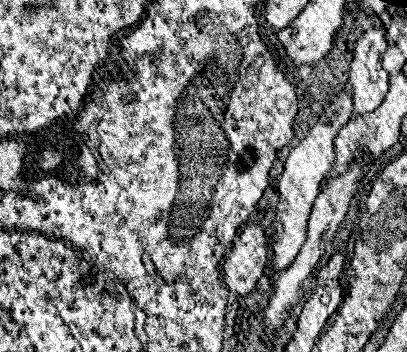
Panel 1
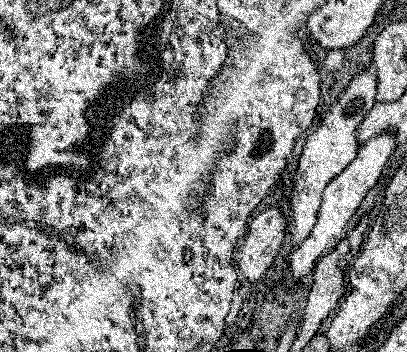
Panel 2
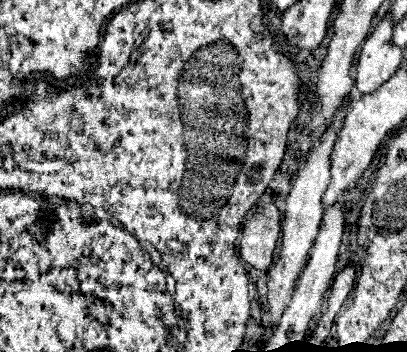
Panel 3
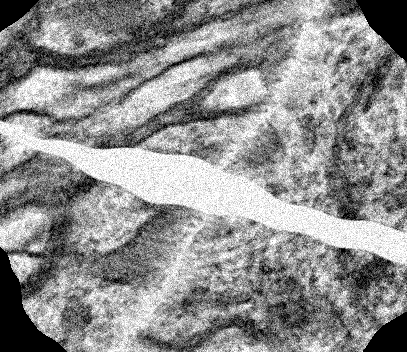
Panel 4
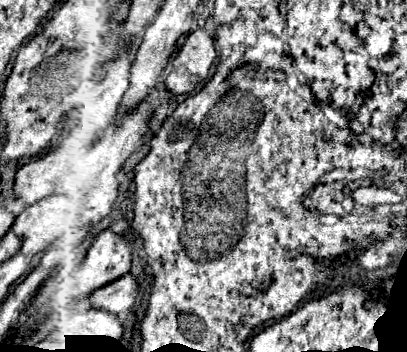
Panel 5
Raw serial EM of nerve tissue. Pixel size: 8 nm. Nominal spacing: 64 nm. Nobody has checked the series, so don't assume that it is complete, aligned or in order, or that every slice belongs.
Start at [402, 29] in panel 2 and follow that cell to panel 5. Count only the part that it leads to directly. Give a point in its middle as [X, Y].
[38, 225]

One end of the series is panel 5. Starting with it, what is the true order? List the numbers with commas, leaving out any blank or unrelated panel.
5, 3, 4, 1, 2

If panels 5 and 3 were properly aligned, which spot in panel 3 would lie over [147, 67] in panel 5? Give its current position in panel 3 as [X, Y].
[302, 222]

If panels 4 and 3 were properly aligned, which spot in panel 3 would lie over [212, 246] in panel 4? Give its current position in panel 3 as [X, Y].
[170, 124]

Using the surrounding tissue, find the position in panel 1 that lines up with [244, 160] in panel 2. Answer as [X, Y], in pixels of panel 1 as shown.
[230, 175]

